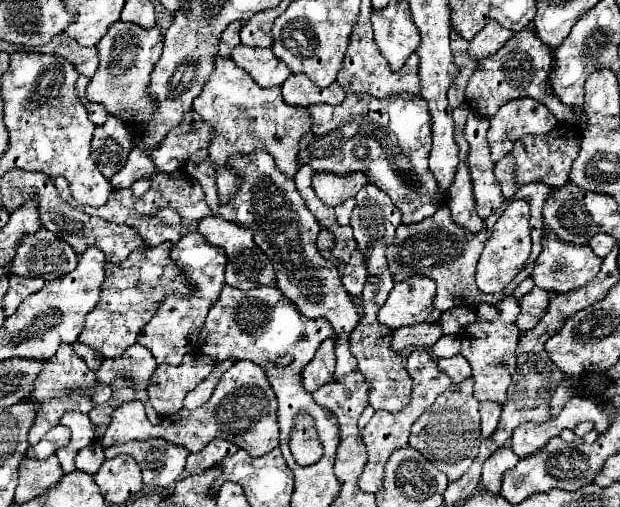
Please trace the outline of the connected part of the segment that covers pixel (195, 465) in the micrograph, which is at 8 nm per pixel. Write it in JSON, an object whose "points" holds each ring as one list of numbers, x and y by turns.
{"points":[[215,439,211,441,203,451,199,453,191,453,187,457,187,473,189,475,199,475,199,473,205,473,207,469,211,469,213,465,217,465,221,459,233,455,237,451,237,445,231,445,229,441,223,441,223,439]]}

